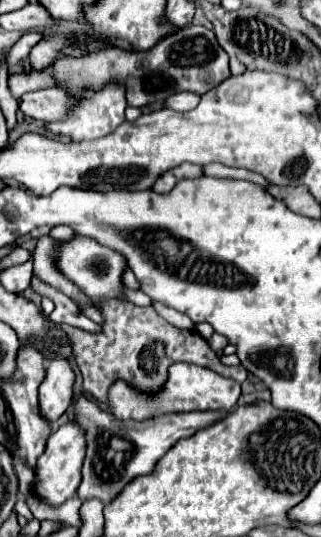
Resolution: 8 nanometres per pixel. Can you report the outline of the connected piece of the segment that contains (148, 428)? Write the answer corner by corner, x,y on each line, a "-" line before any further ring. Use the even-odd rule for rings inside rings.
81,396
75,402
77,424
87,434
87,456
83,464
83,482
79,486
79,500
85,502
87,498
99,498
101,502
109,504
117,498
117,494
137,476
151,474
157,460
179,440
193,436
197,430
211,426
217,422
223,412
187,412
187,414
159,414
159,418
147,418
143,422
127,422
117,420
107,410
101,410
97,402
89,396

